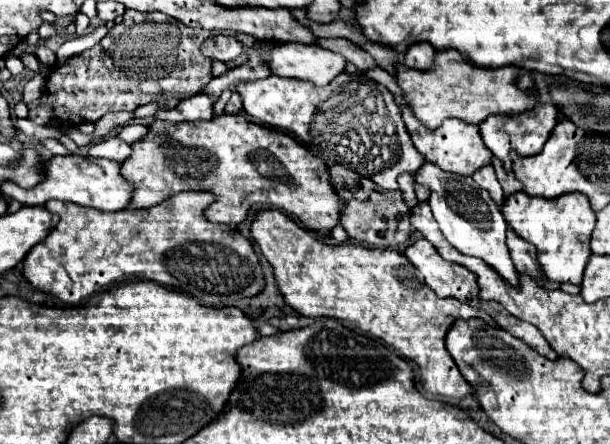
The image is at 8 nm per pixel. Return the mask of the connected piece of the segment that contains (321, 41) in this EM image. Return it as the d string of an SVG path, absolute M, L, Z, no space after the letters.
M315 38L315 45L321 46L327 50L341 54L347 58L347 62L351 64L359 64L359 70L369 70L369 68L377 68L377 62L371 58L371 54L367 54L359 46L341 38Z

